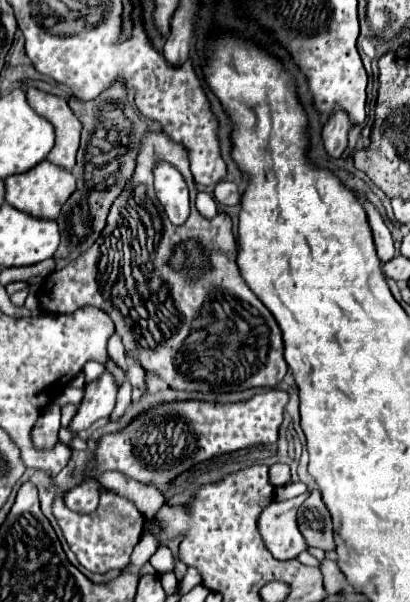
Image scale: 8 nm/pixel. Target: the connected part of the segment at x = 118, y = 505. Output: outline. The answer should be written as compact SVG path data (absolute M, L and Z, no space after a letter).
M101 485L101 501L99 509L93 513L73 513L67 509L63 497L55 497L53 501L53 515L63 531L63 537L67 539L71 551L77 555L77 561L93 571L93 573L107 573L111 569L125 569L129 565L129 557L133 553L133 547L137 545L141 533L143 533L143 523L145 517L143 513L133 505L133 501L117 495L115 491L109 491Z

